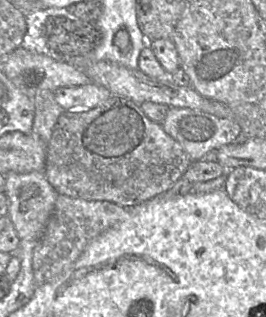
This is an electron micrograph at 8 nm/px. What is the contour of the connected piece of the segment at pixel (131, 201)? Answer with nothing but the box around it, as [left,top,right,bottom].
[44,96,191,208]

